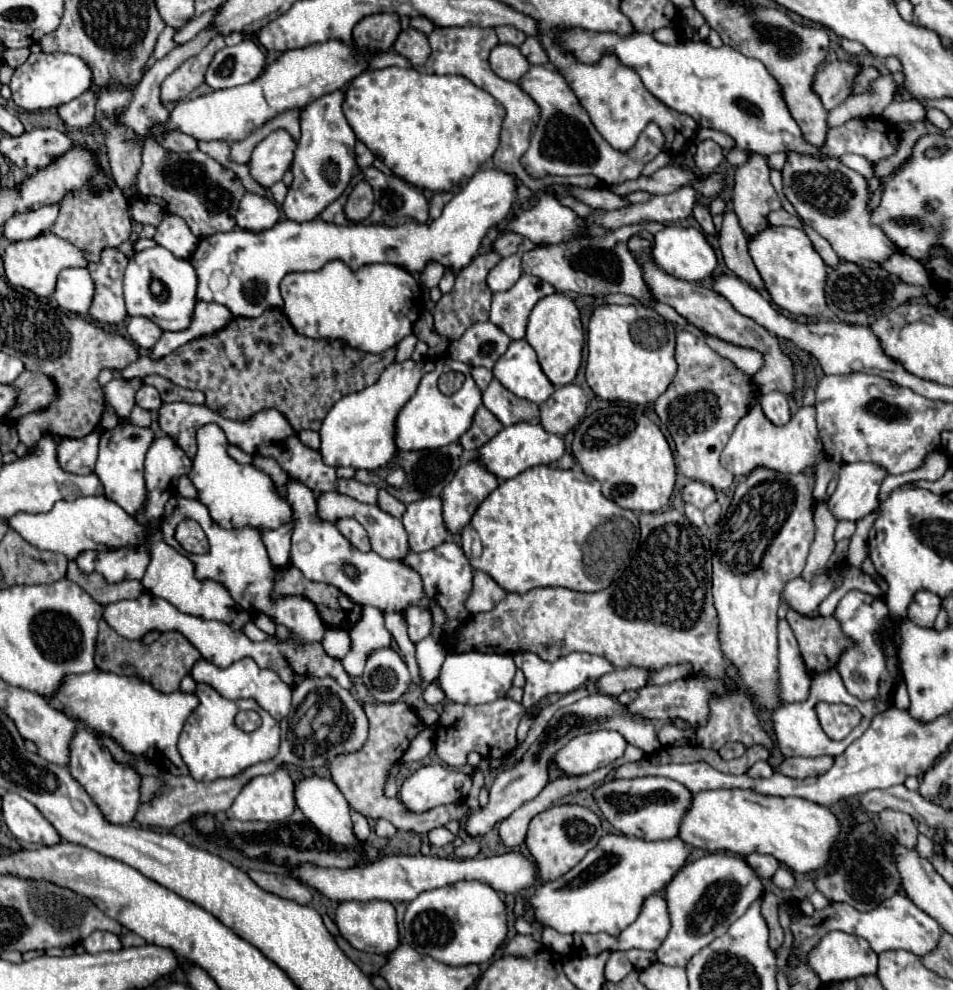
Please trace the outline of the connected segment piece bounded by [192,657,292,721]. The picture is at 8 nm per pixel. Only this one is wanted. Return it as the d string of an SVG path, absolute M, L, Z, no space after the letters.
M244 657L244 659L232 663L232 665L226 667L226 669L220 669L220 667L216 667L214 663L202 659L202 661L198 661L198 663L194 665L192 677L194 677L196 683L206 683L206 685L214 687L214 689L216 689L222 697L226 697L226 699L254 699L264 711L268 711L268 713L270 713L274 719L278 719L278 721L284 719L284 717L290 713L292 689L290 689L286 683L282 683L274 671L270 671L270 669L260 669L260 667L256 665L256 661L250 659L250 657Z

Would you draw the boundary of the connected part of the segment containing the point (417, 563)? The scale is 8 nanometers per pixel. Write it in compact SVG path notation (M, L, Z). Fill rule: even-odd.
M446 541L446 543L438 545L436 549L430 549L430 551L424 551L424 553L410 553L404 559L404 565L408 565L410 569L414 569L422 577L426 597L430 601L434 601L444 611L444 615L448 619L460 619L460 621L464 621L466 617L470 617L470 613L466 609L466 599L472 593L472 575L474 575L474 569L472 569L470 561L466 559L464 551L456 543Z

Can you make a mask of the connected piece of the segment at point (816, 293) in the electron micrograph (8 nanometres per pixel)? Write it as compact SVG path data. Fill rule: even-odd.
M770 227L760 231L748 241L750 257L764 281L770 299L784 311L796 317L820 317L826 309L824 283L826 265L814 251L812 241L802 229L796 227Z

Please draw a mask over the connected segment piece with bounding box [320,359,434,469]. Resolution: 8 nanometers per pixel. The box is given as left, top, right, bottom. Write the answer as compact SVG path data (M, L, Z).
M412 359L402 363L392 363L390 367L386 367L386 371L380 375L380 379L374 385L366 387L360 393L346 395L338 403L334 403L320 429L320 439L322 439L320 453L324 457L324 463L330 467L354 467L354 469L380 469L388 465L388 461L398 453L394 441L396 415L416 393L422 375L434 369L428 367L428 363L434 365L434 361L428 359L420 363Z

